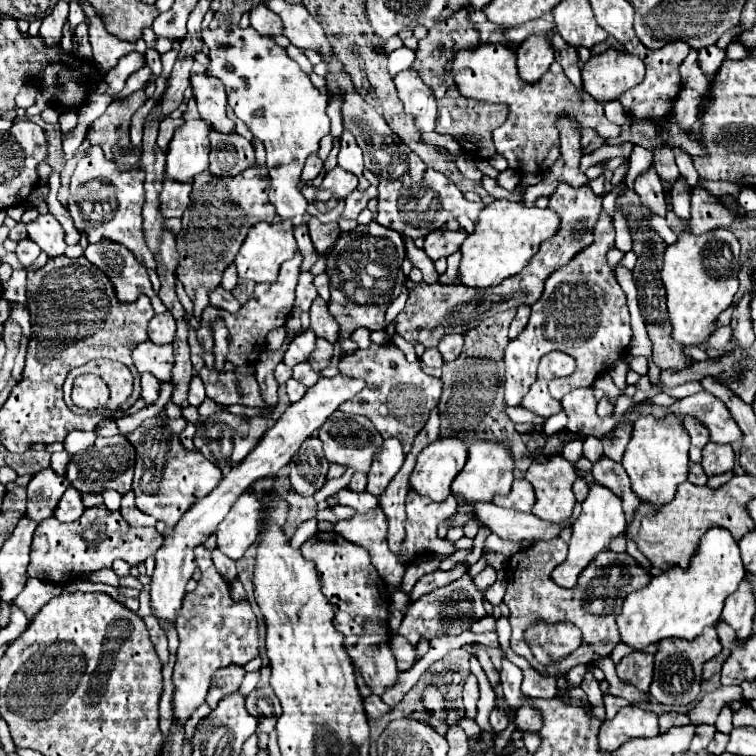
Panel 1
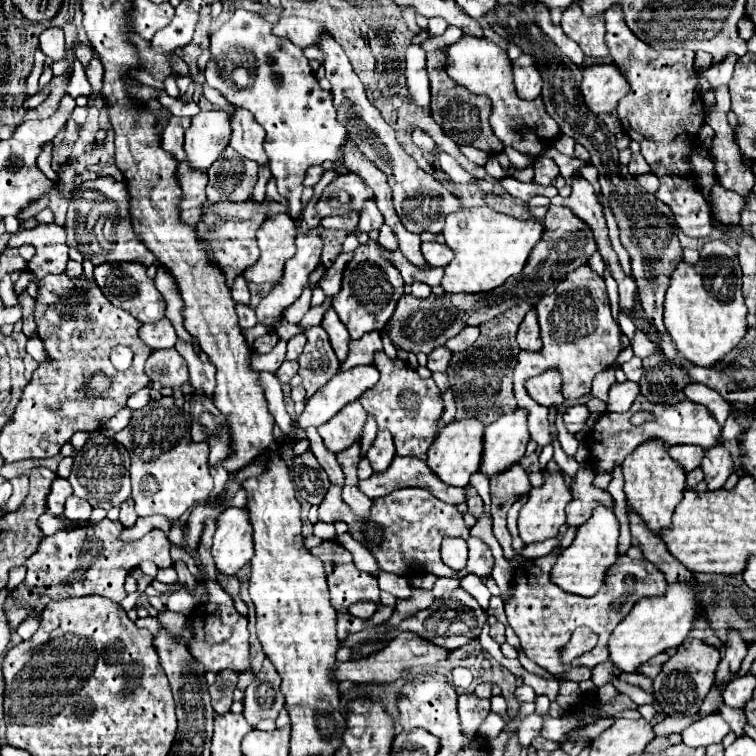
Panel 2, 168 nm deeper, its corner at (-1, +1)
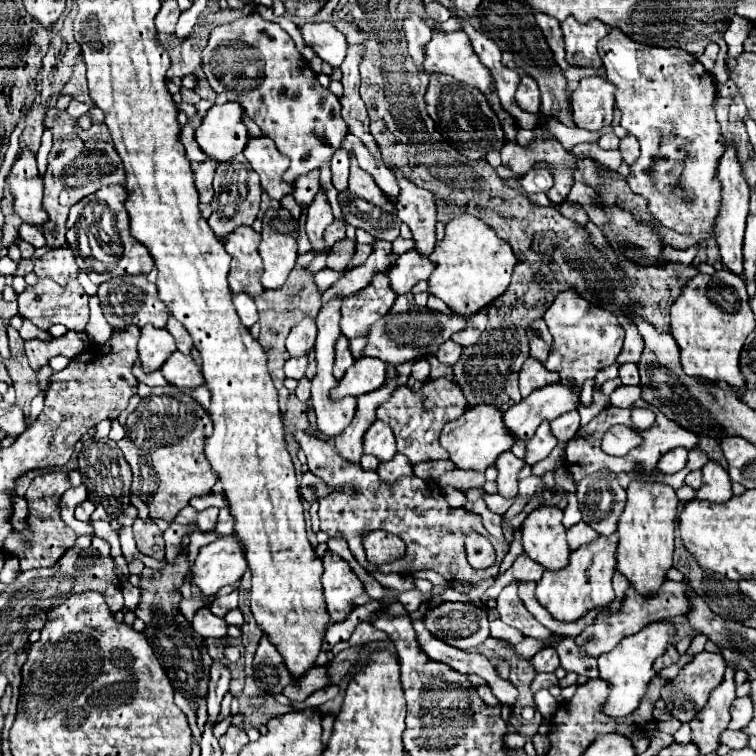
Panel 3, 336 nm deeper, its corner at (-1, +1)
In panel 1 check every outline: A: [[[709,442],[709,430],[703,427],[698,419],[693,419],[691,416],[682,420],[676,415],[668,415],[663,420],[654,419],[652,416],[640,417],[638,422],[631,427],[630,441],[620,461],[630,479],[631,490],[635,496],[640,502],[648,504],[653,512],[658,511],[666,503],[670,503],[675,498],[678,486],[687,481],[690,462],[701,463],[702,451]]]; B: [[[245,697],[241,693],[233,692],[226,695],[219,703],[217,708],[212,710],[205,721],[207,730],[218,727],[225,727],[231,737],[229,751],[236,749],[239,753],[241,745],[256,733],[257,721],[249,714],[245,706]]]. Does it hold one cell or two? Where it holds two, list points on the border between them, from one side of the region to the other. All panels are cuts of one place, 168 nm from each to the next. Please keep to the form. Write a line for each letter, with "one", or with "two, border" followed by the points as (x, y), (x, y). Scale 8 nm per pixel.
A: two, border (682, 420), (682, 428), (689, 438), (687, 454), (690, 461)
B: one

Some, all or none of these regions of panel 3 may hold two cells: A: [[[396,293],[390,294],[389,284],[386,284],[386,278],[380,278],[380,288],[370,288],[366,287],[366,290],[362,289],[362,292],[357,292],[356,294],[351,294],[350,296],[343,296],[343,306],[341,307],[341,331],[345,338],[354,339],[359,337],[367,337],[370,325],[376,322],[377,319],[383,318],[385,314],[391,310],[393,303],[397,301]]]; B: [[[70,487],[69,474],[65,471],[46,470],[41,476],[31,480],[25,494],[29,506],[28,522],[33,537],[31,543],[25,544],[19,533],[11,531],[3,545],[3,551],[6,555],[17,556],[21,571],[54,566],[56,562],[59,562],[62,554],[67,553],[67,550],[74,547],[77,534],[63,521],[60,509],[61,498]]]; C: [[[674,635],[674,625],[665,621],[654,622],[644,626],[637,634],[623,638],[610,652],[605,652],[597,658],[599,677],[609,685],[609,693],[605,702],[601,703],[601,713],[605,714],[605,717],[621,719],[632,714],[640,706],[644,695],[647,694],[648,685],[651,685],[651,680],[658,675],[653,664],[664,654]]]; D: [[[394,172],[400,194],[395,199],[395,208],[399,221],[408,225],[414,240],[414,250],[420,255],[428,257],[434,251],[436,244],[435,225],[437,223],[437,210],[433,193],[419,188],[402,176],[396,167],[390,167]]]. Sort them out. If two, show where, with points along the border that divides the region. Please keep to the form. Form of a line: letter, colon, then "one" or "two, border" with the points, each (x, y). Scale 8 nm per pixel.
A: one
B: one
C: one
D: one

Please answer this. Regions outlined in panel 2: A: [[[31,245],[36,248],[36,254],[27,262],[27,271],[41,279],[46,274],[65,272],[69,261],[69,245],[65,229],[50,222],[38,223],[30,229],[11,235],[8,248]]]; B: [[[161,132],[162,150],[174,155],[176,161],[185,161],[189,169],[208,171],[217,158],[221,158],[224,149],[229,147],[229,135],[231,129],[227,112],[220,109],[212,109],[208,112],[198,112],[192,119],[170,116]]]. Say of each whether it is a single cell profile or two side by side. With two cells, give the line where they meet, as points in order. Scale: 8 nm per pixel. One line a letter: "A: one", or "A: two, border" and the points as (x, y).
A: one
B: two, border (191, 119), (183, 132), (182, 146), (185, 160)

